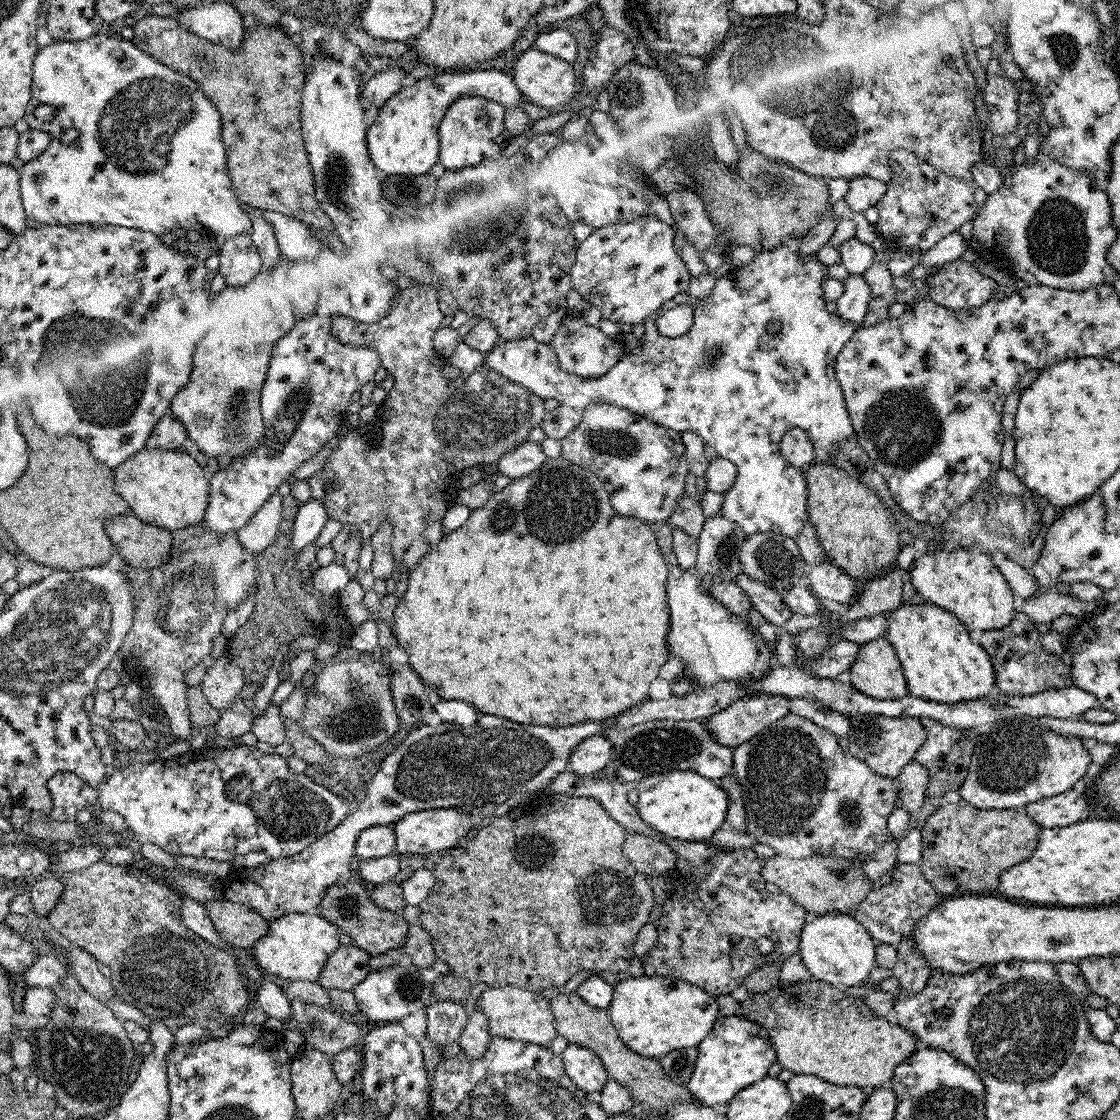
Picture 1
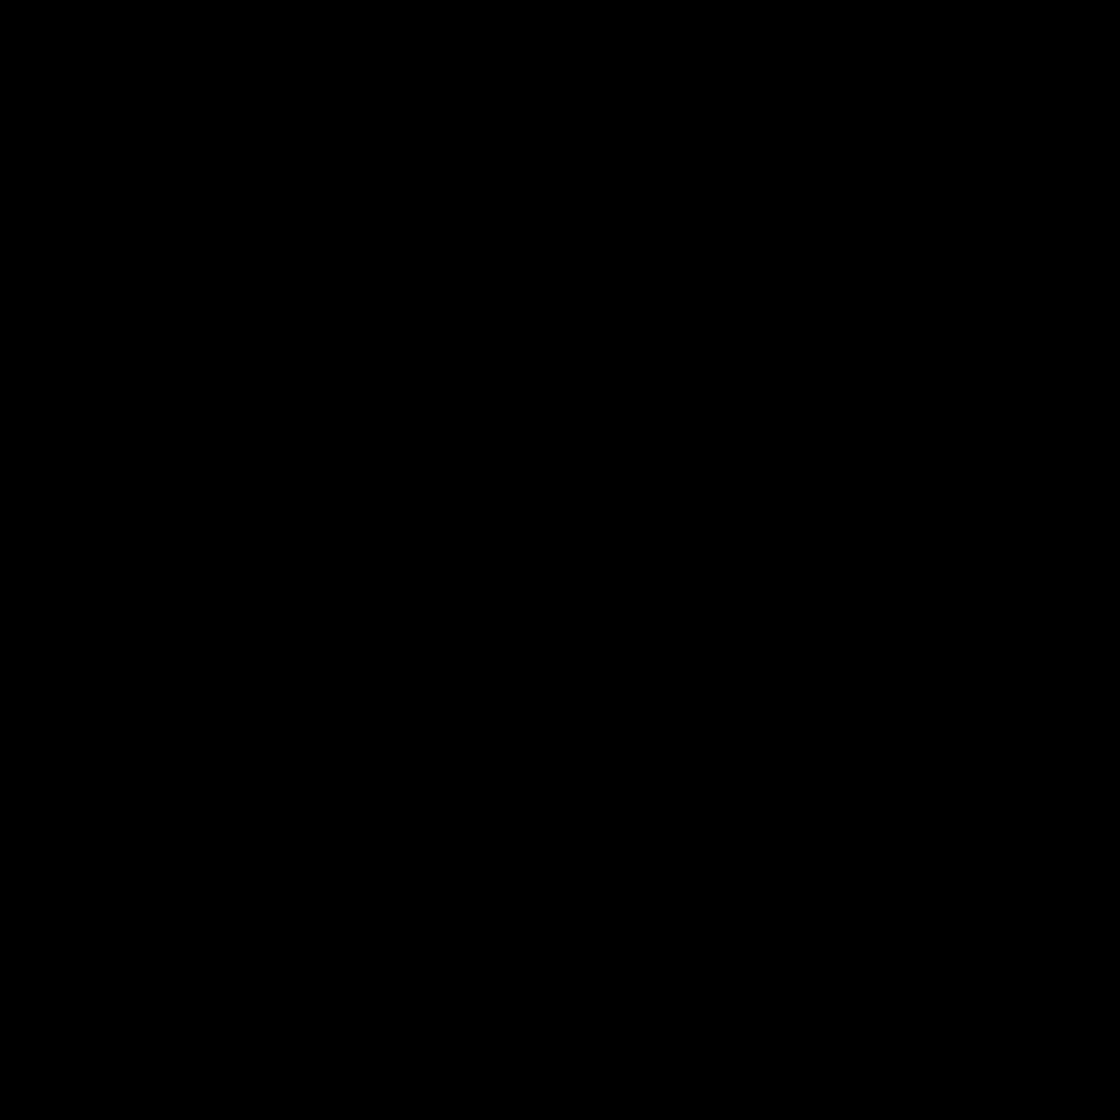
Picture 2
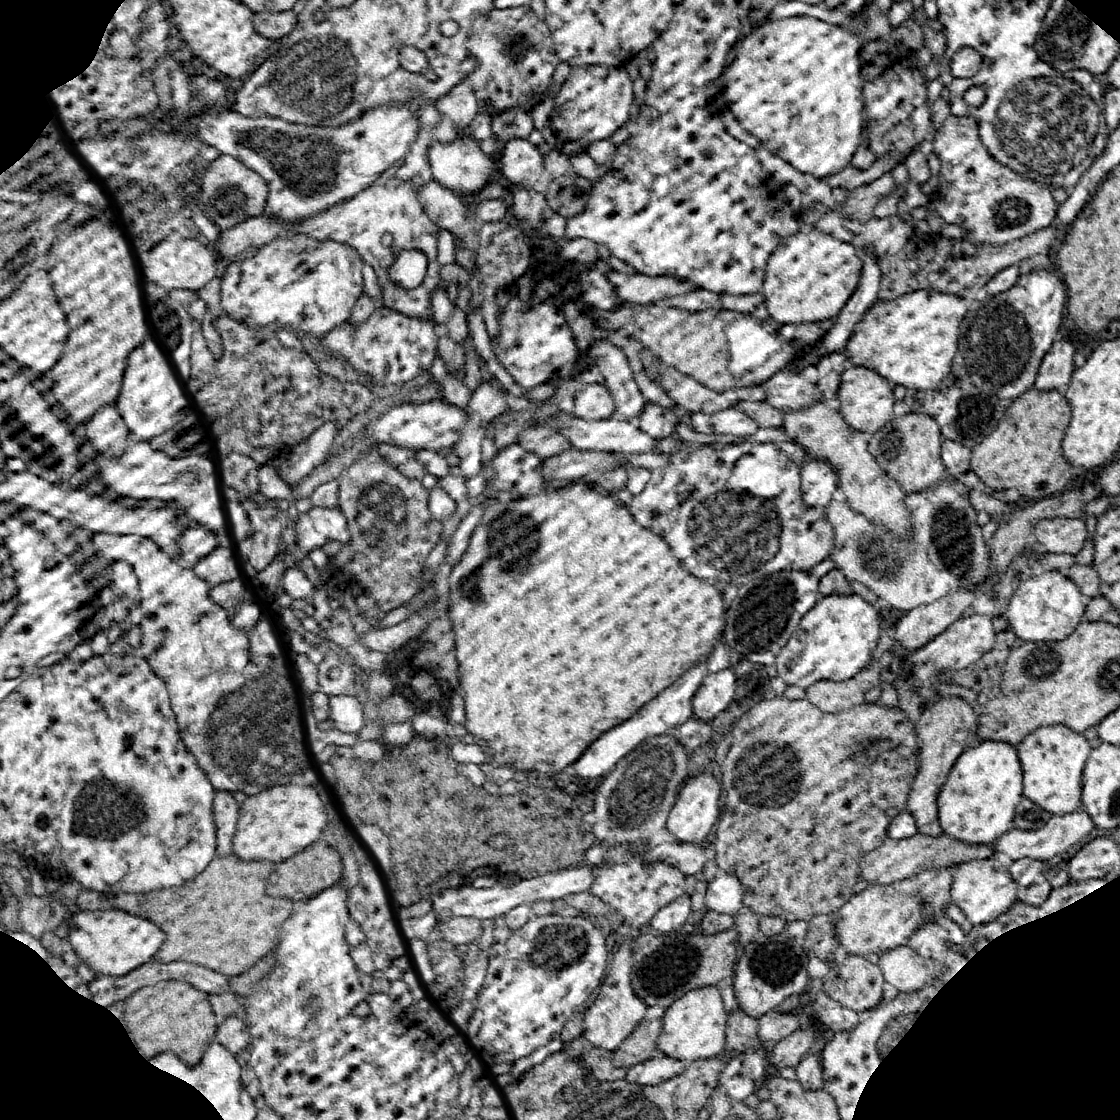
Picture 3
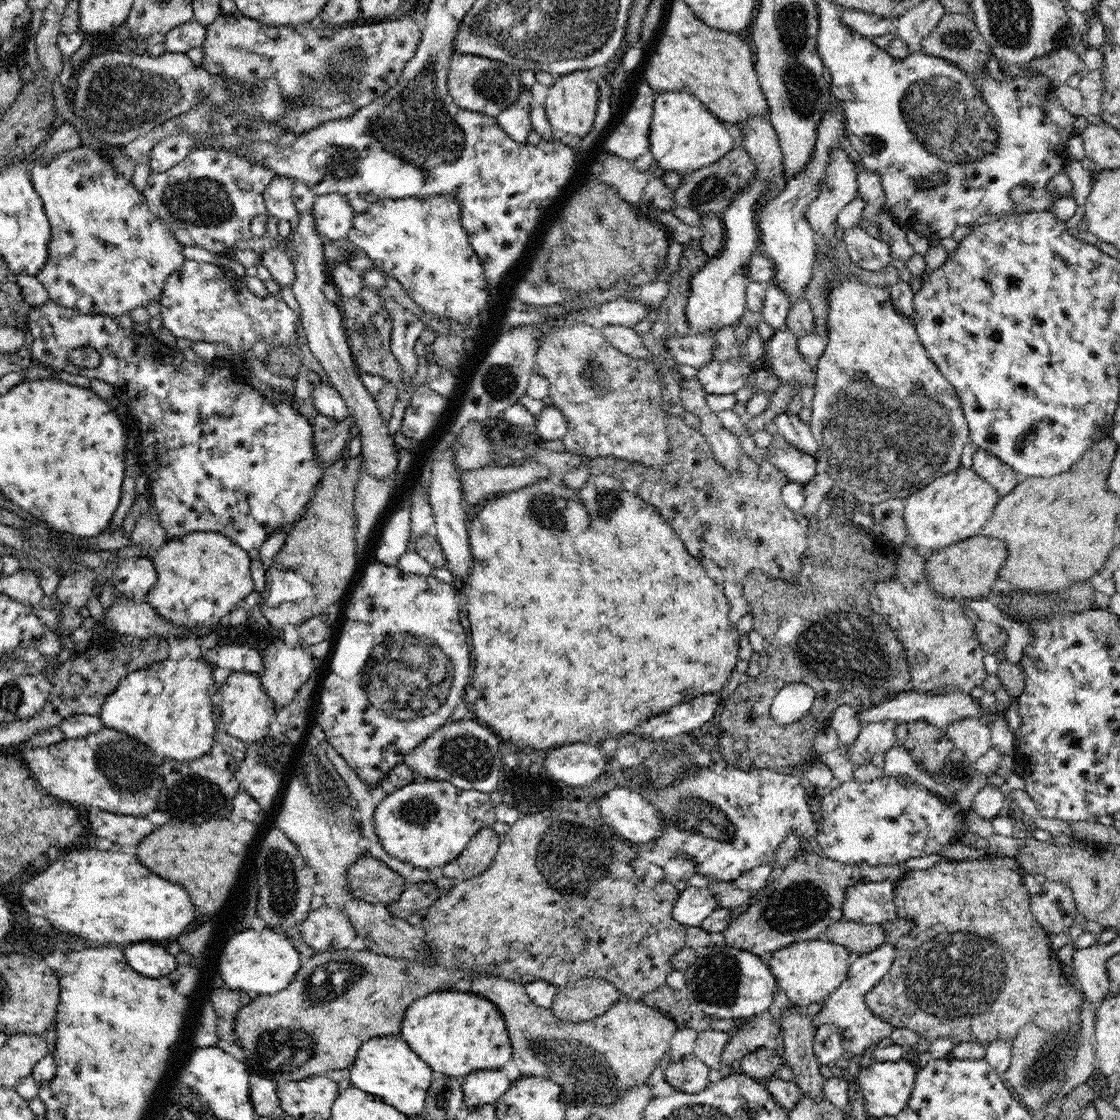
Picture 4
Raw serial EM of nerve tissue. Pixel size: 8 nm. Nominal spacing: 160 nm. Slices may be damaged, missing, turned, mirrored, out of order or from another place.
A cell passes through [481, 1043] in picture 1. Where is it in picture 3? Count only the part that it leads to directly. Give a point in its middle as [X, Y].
[903, 968]

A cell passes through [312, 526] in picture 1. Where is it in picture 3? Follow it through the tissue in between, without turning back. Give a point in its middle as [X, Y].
[347, 712]

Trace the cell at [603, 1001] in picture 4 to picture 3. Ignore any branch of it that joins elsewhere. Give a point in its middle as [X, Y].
[893, 860]

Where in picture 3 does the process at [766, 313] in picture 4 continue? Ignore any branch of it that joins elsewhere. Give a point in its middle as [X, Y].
[221, 564]

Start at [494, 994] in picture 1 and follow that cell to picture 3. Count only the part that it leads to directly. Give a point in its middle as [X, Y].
[880, 918]

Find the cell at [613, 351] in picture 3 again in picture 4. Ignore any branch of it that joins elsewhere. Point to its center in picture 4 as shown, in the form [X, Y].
[322, 321]

